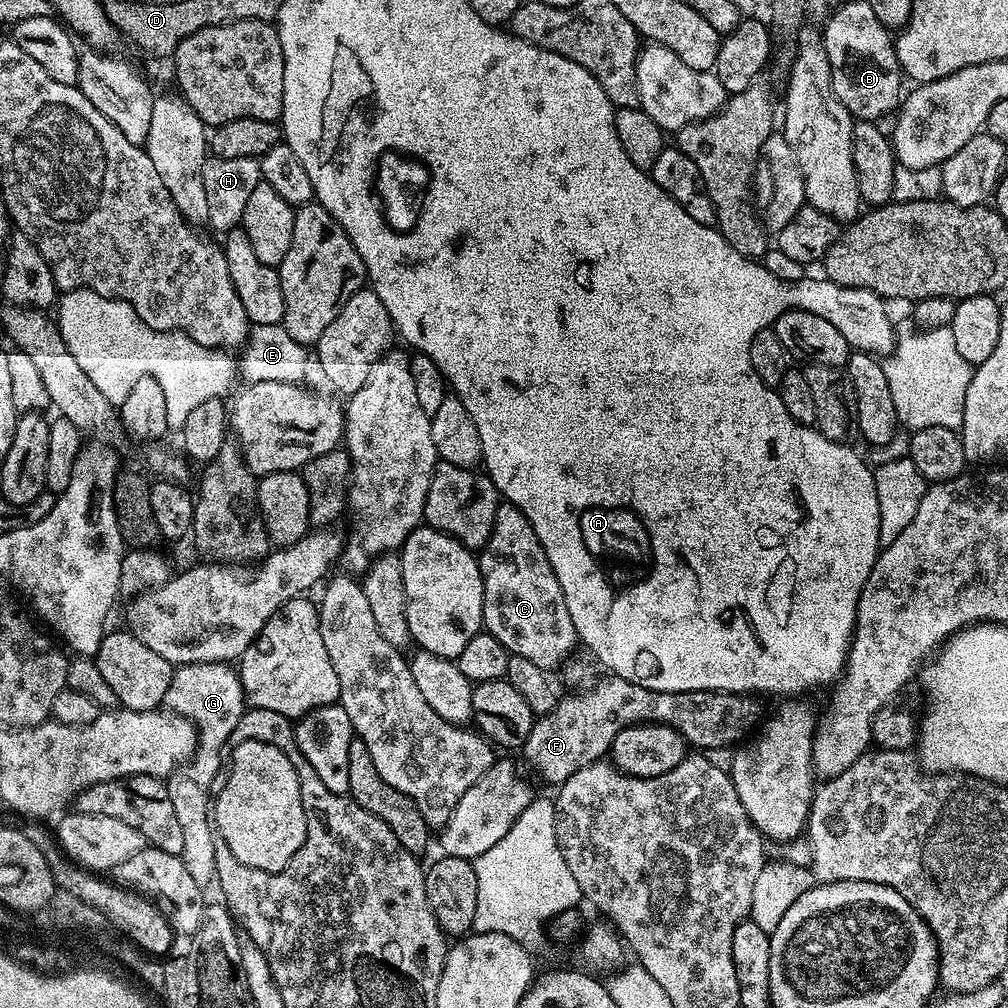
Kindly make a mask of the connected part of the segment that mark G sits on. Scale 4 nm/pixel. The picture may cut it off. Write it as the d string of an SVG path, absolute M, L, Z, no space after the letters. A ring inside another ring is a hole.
M228 662L181 664L173 671L164 704L177 716L185 716L196 725L198 747L195 757L177 768L167 777L166 783L170 802L174 802L174 814L178 814L178 823L182 825L182 838L186 842L182 857L184 865L186 870L190 870L194 882L198 882L200 889L204 890L208 888L208 883L216 880L218 836L210 815L214 804L212 783L220 772L220 755L224 752L224 743L231 741L232 732L246 711L246 697L240 673Z

